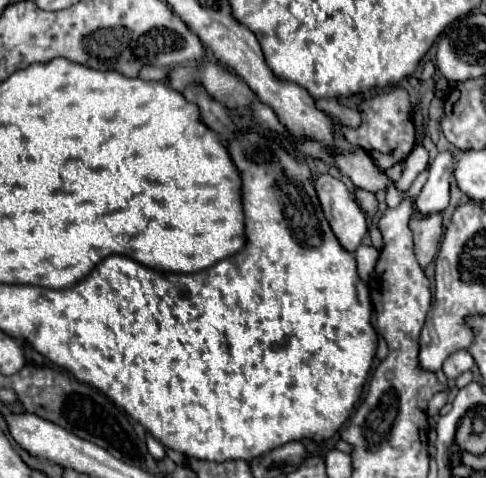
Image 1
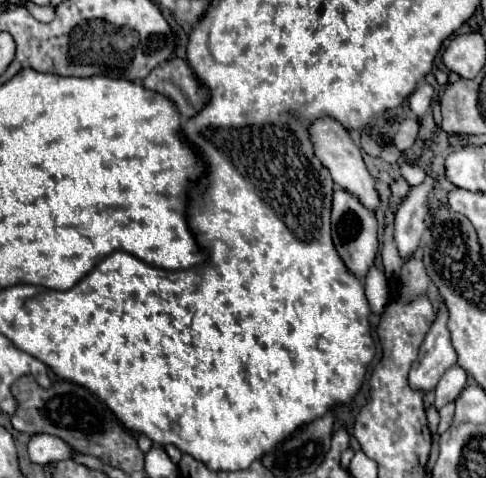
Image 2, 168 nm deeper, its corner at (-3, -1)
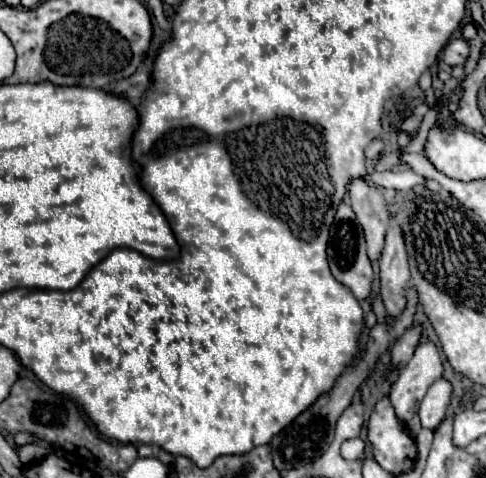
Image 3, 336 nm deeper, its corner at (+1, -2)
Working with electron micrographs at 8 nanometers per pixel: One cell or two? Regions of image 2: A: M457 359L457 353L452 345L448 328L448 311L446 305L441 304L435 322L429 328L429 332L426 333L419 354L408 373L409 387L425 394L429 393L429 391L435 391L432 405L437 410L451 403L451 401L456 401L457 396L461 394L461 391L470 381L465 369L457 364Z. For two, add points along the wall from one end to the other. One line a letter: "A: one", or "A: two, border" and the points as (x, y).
A: two, border (456, 364), (453, 364), (438, 379), (434, 390)

